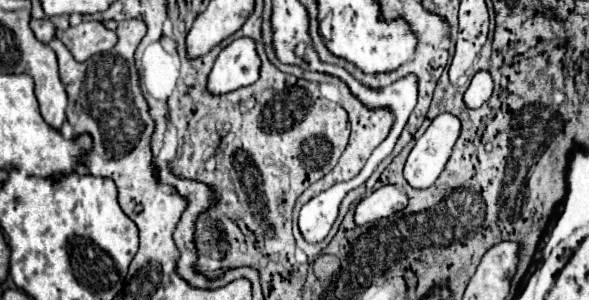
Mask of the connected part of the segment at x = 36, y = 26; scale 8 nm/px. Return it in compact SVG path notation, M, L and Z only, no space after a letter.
M50 18L32 20L32 22L30 22L30 28L34 30L34 34L36 34L36 38L38 38L40 42L50 42L50 40L54 38L54 32L56 32L54 24L50 22Z

